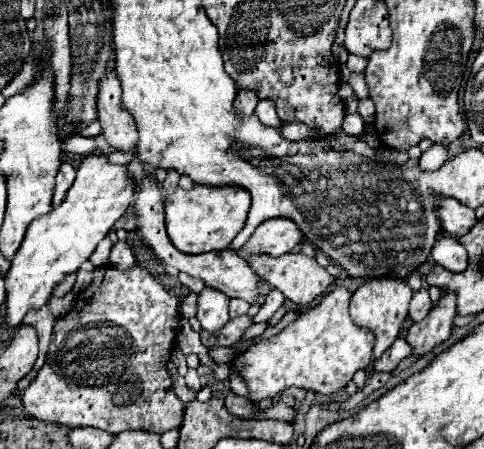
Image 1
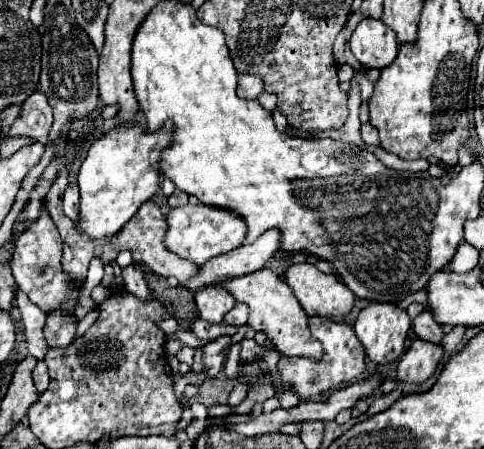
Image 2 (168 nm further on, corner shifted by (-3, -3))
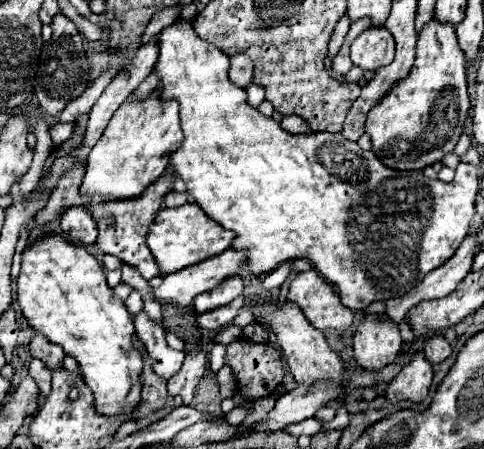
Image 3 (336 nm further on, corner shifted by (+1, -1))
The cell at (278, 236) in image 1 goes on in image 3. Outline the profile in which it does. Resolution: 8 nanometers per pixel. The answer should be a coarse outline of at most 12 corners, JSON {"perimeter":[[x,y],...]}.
{"perimeter":[[236,249],[164,277],[152,289],[160,305],[188,307],[200,293],[238,275]]}

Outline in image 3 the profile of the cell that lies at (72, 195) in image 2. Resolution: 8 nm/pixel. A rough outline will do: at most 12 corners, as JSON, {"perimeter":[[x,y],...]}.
{"perimeter":[[84,207],[68,209],[62,231],[78,243],[94,243],[96,225]]}

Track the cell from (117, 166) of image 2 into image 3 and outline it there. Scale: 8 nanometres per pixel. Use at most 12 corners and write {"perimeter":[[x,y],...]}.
{"perimeter":[[178,101],[120,105],[80,193],[138,197],[182,145]]}

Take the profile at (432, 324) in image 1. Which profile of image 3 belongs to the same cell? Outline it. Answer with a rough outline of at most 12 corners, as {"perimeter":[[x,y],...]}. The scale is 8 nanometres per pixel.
{"perimeter":[[422,351],[392,379],[386,399],[422,403],[432,365]]}

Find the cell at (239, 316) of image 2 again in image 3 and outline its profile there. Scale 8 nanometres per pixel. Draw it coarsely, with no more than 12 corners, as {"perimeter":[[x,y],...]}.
{"perimeter":[[244,297],[198,315],[204,331],[232,323],[244,307]]}

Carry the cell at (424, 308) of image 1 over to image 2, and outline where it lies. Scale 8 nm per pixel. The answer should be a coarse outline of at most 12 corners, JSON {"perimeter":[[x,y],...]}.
{"perimeter":[[424,309],[412,327],[424,341],[440,343],[442,327]]}

